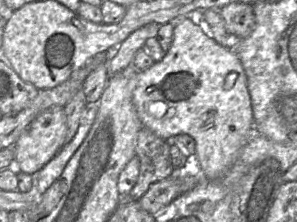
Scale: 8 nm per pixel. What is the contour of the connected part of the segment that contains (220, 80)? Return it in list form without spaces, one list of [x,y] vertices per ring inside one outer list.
[[[182,18],[174,23],[173,41],[164,58],[158,62],[155,62],[150,68],[137,72],[137,86],[133,91],[132,102],[143,127],[149,129],[158,137],[168,141],[169,143],[180,134],[188,134],[193,137],[196,143],[195,154],[199,160],[200,167],[205,176],[210,180],[225,176],[236,161],[239,155],[239,150],[248,141],[250,141],[250,129],[253,126],[253,110],[251,105],[251,97],[247,86],[247,76],[242,63],[235,51],[218,44],[207,34],[207,31],[203,25],[194,23],[189,18]]]

